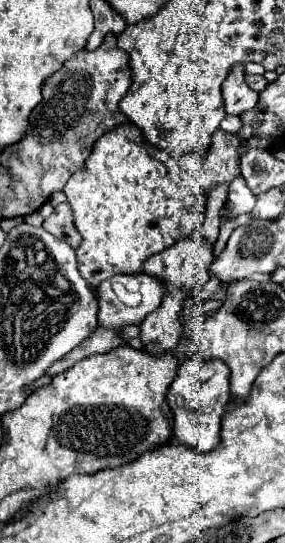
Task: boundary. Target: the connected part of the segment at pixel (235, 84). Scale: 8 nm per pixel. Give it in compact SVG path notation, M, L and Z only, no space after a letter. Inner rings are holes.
M236 63L230 69L230 75L222 83L222 95L226 103L226 113L240 115L242 111L252 109L258 103L258 93L252 91L244 79L246 69L242 63Z

